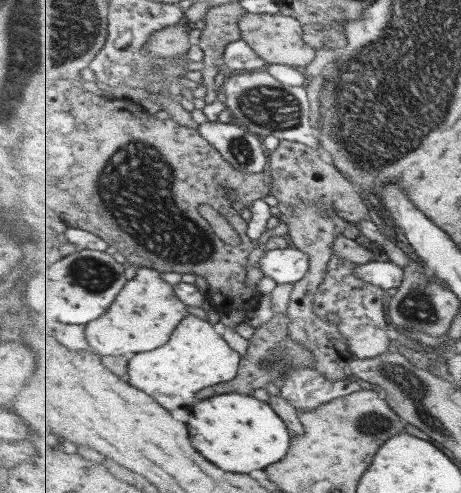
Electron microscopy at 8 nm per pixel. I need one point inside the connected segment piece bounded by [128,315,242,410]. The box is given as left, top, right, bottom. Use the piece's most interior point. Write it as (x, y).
(196, 356)

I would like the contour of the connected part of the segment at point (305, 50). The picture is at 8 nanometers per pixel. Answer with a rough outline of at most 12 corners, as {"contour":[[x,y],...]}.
{"contour":[[248,12],[242,39],[268,65],[303,69],[315,46],[298,16]]}

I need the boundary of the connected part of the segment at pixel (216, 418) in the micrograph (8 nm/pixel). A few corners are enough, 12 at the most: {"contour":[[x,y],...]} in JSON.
{"contour":[[213,396],[189,426],[203,456],[249,474],[283,460],[287,424],[255,396]]}

